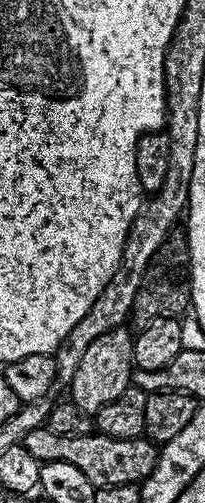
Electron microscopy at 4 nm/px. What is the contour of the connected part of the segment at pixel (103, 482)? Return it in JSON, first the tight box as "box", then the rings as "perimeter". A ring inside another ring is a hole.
{"box":[25,425,158,487],"perimeter":[[[46,425],[39,429],[31,429],[27,433],[25,448],[43,463],[51,461],[67,461],[67,465],[75,465],[93,487],[110,487],[111,485],[140,483],[150,475],[157,460],[158,448],[148,439],[142,438],[111,438],[100,433],[93,435],[60,435]]]}

